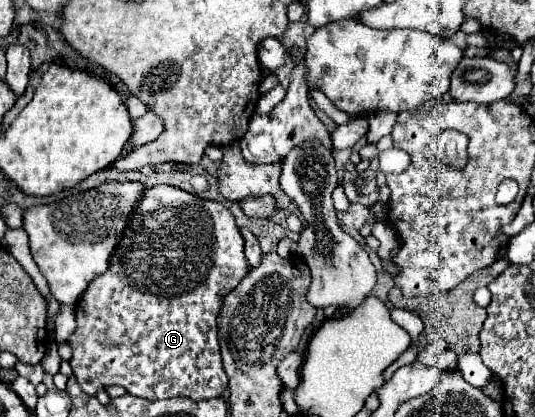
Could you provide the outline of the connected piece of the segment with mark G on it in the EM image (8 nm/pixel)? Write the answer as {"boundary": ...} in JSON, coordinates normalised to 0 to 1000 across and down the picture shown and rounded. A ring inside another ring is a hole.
{"boundary":[[[327,446],[275,451],[249,513],[241,542],[204,624],[204,647],[181,662],[140,734],[144,787],[125,825],[136,839],[133,882],[166,950],[200,926],[230,926],[241,945],[305,959],[350,950],[357,959],[406,954],[424,930],[424,897],[413,873],[406,820],[406,758],[417,710],[439,691],[465,652],[454,604],[454,571],[439,523],[413,484],[391,484]]]}

